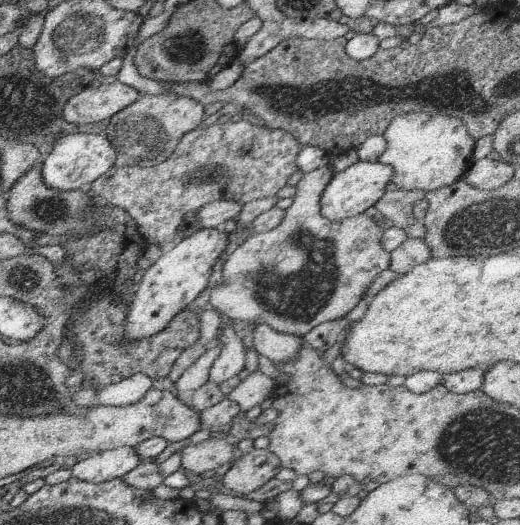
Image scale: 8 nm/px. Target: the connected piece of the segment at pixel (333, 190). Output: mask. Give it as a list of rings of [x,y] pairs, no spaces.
[[[360,161],[343,172],[337,172],[320,196],[320,214],[332,222],[362,216],[363,212],[374,206],[388,192],[386,186],[390,183],[392,172],[394,170],[388,164],[368,161]]]

